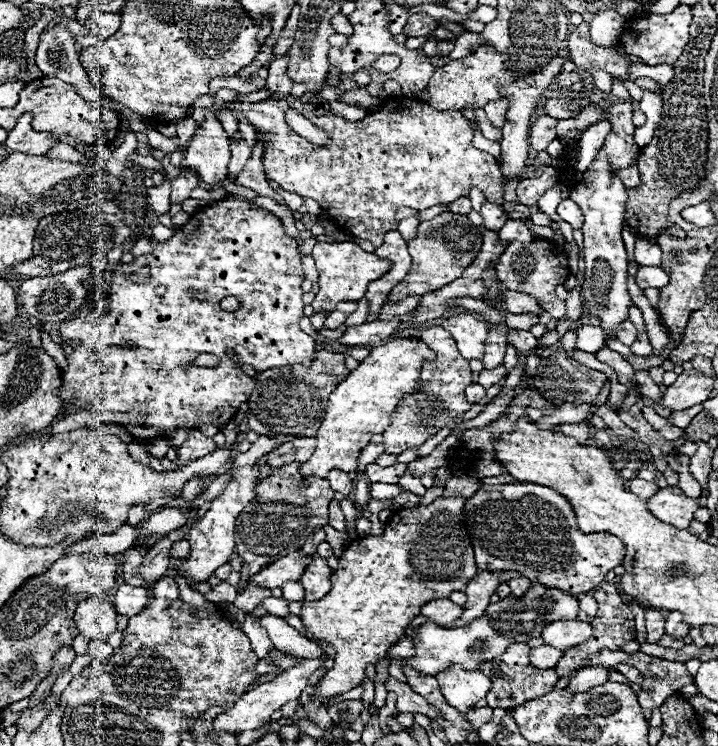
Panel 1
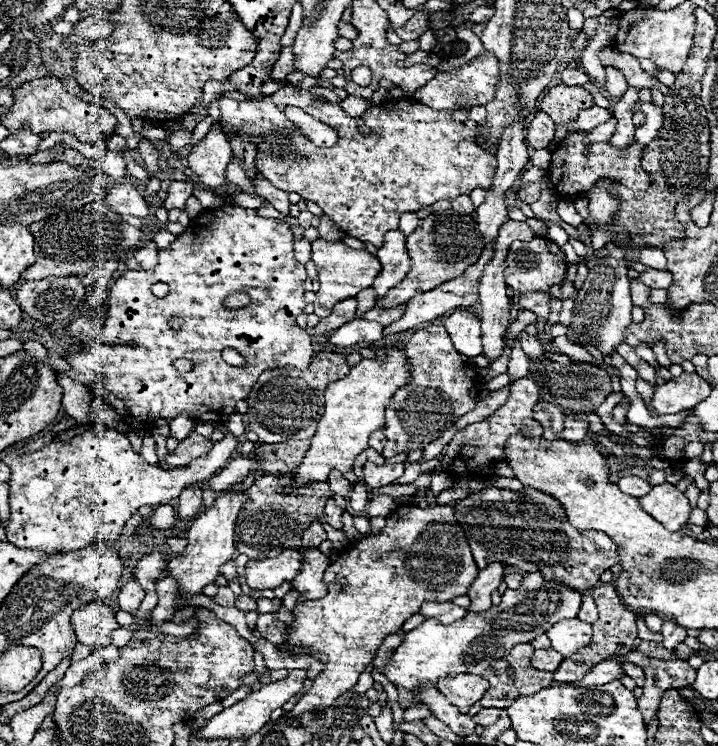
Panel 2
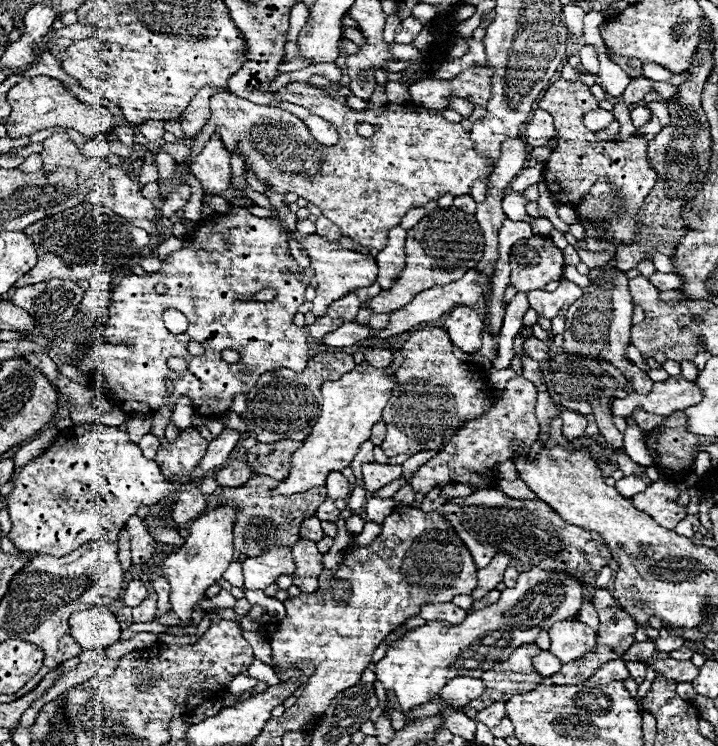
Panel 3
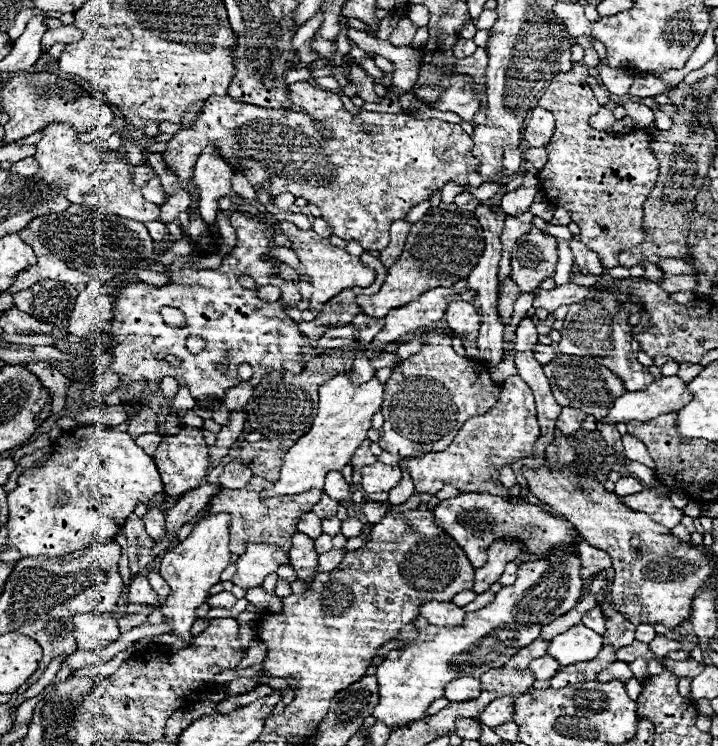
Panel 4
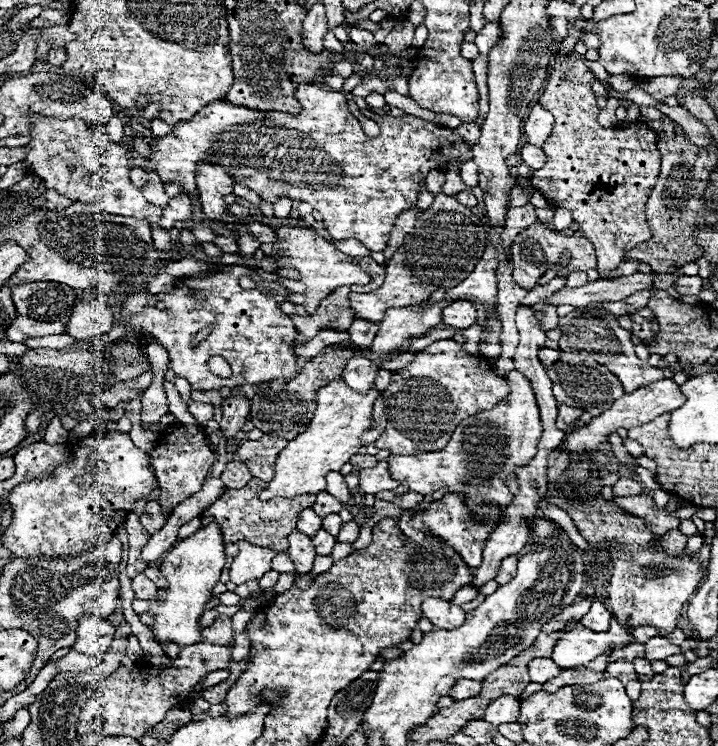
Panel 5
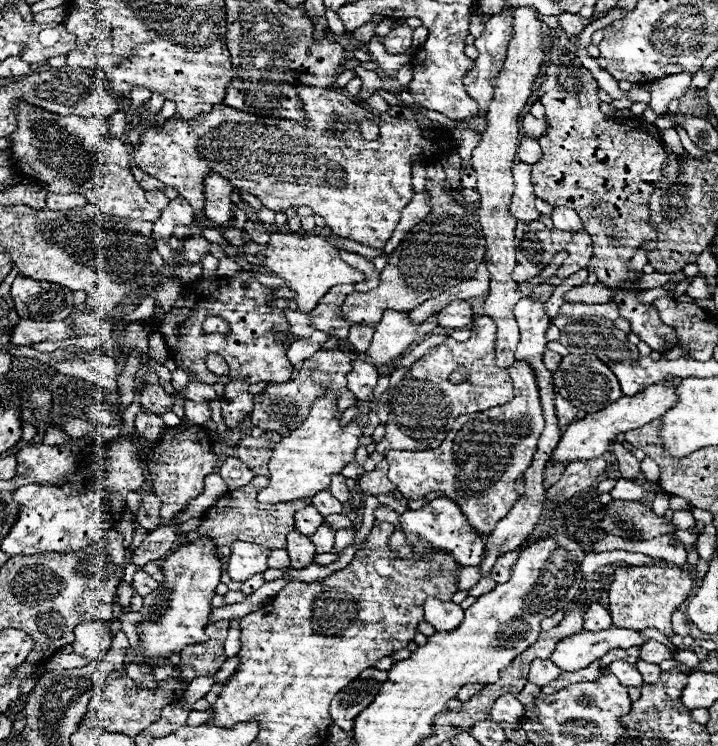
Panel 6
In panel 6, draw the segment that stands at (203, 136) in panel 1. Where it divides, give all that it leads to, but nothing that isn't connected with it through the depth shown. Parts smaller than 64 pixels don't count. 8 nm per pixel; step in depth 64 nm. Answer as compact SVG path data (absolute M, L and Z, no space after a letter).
M208 174L204 178L204 196L206 196L204 214L208 220L212 220L214 224L224 224L232 218L232 202L230 202L232 192L234 186L224 176Z

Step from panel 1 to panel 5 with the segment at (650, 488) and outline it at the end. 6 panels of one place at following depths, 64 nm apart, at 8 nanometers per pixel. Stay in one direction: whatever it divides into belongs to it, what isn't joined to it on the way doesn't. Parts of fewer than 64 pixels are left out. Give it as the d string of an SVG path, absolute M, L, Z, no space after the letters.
M620 478L612 486L612 490L614 490L614 496L634 496L634 494L642 494L644 492L642 484L638 480L634 480L634 478Z

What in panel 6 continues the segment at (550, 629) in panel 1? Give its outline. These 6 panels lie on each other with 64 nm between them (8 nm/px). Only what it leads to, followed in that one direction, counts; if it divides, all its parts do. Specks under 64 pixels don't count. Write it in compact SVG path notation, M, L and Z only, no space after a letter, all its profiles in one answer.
M610 626L608 630L600 632L576 632L574 636L566 636L566 640L560 640L556 650L552 652L552 662L560 670L580 670L592 664L594 660L602 658L606 652L614 648L628 650L632 646L642 646L646 642L644 636L638 632L630 632L626 628L614 628Z

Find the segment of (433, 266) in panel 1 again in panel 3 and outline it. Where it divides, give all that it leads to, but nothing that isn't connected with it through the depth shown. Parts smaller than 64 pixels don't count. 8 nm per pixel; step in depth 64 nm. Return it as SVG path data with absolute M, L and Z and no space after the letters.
M434 208L412 230L408 230L406 266L400 272L394 286L386 292L380 292L381 288L375 282L372 286L358 288L354 292L362 306L368 302L366 306L376 314L394 312L394 308L402 308L402 304L408 304L418 292L462 278L468 268L474 268L480 262L482 252L484 236L482 230L478 228L478 222L474 220L474 214L458 212L458 208Z

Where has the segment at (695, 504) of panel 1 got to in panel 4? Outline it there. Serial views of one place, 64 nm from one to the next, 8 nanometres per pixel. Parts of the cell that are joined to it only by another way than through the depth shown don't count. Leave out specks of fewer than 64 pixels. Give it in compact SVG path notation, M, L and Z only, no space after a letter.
M654 484L652 488L642 490L638 494L624 496L622 500L624 500L626 506L634 508L636 512L648 514L654 522L658 522L658 524L662 524L666 528L674 528L684 518L684 510L672 506L670 494L672 494L672 490L662 492L662 486Z

